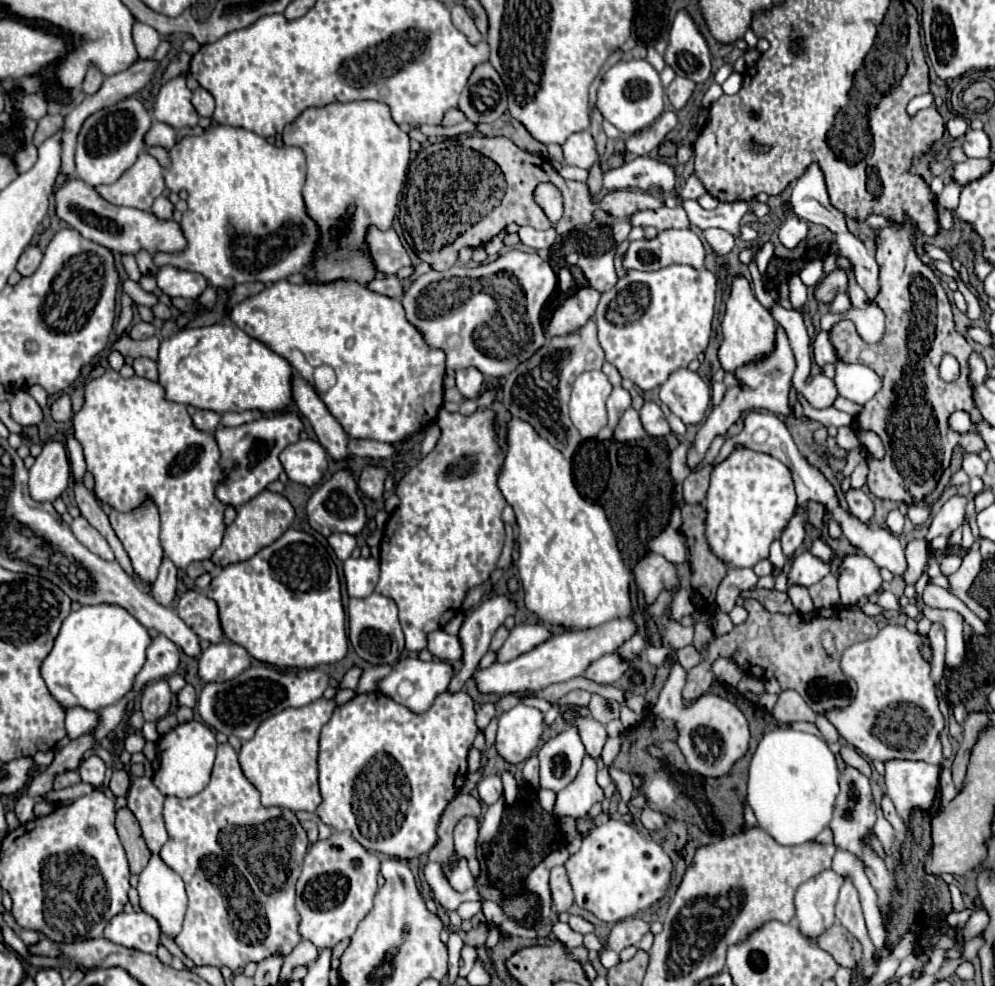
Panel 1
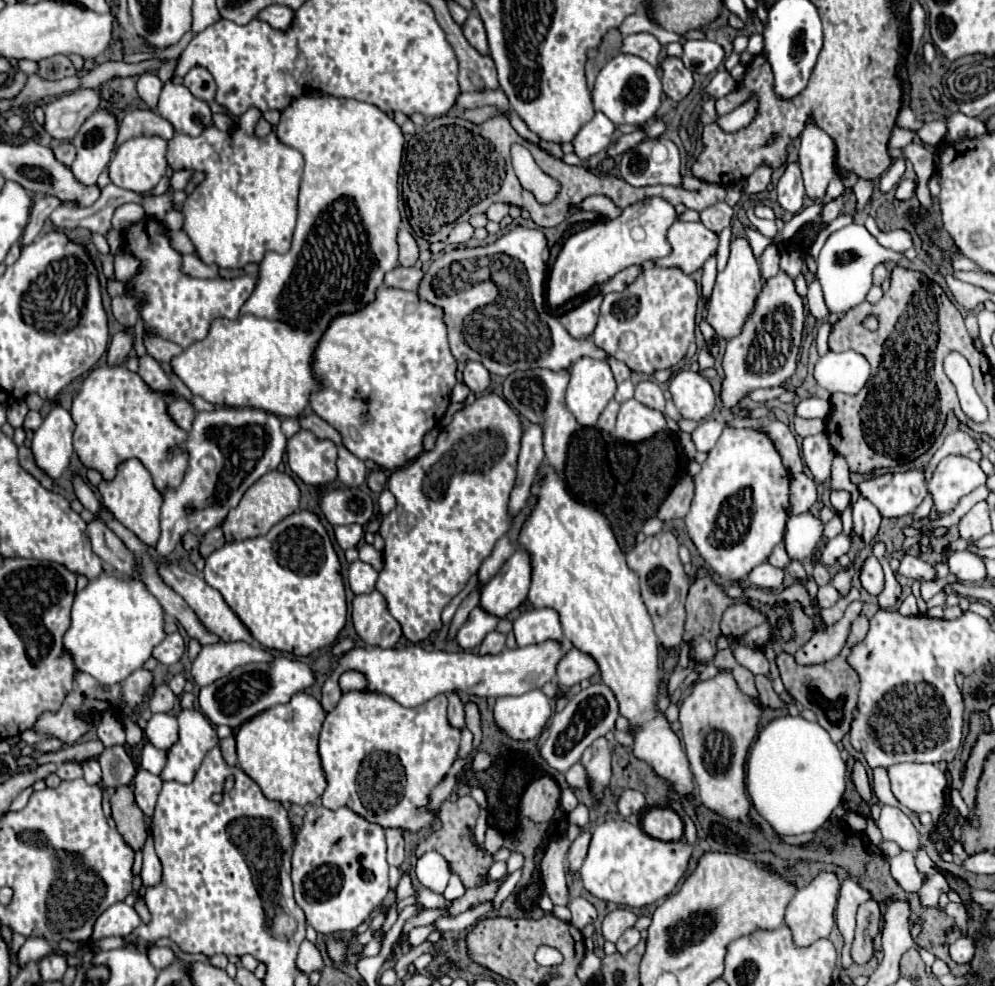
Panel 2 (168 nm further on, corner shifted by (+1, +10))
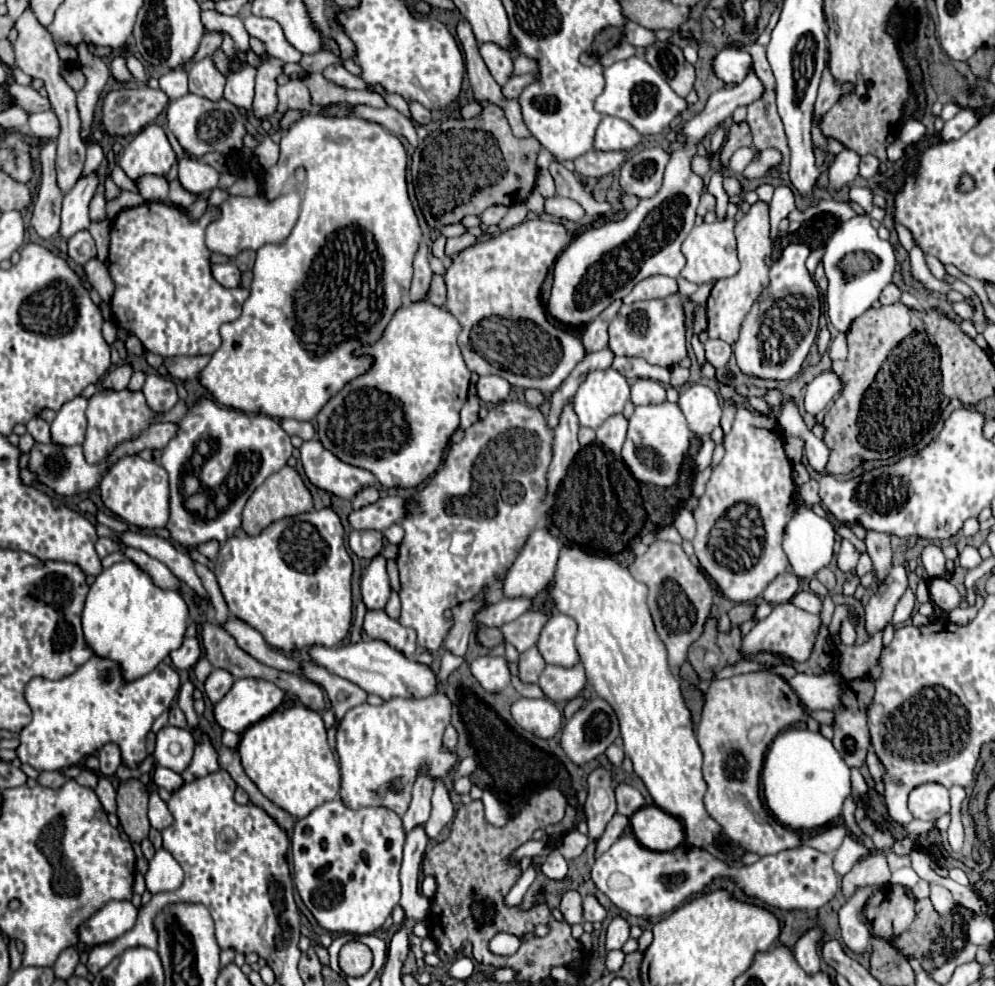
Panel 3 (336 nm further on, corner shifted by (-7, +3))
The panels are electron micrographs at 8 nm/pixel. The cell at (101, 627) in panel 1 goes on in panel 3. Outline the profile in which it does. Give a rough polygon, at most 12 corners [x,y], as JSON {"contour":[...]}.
{"contour":[[133,561],[105,569],[83,609],[85,643],[151,673],[183,641],[183,595]]}

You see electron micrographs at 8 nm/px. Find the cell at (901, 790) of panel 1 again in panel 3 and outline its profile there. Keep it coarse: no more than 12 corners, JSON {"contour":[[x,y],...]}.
{"contour":[[917,785],[909,793],[915,819],[935,821],[949,813],[949,789]]}

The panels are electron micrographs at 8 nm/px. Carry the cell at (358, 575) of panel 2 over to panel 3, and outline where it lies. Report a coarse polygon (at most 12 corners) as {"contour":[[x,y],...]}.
{"contour":[[385,557],[367,565],[361,579],[367,609],[383,609],[391,587]]}

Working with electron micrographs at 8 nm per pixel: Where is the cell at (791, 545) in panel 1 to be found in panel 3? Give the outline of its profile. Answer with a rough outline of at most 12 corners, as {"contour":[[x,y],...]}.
{"contour":[[815,479],[799,487],[803,507],[821,503]]}

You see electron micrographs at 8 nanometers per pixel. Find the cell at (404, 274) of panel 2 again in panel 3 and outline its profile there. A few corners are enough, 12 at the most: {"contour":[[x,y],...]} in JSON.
{"contour":[[443,275],[431,279],[425,297],[437,307],[445,305]]}

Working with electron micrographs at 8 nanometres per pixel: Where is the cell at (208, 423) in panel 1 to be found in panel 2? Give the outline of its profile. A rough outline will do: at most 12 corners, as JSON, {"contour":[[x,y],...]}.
{"contour":[[181,398],[167,406],[171,420],[183,428],[191,428],[195,410],[189,400]]}

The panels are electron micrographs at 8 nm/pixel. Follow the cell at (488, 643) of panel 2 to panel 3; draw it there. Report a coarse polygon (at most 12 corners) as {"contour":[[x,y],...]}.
{"contour":[[483,655],[471,673],[487,691],[511,683],[505,657]]}

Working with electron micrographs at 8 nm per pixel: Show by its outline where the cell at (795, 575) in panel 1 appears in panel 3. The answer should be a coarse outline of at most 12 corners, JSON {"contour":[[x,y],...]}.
{"contour":[[843,539],[837,567],[843,573],[855,569],[857,549]]}

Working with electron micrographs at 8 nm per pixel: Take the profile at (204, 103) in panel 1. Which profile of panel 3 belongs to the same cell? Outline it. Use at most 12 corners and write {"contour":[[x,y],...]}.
{"contour":[[211,57],[189,71],[189,91],[221,101],[225,77]]}

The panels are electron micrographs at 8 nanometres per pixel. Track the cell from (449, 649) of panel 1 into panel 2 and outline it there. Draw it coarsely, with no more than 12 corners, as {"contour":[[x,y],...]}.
{"contour":[[475,606],[457,632],[471,650],[497,628],[499,616]]}

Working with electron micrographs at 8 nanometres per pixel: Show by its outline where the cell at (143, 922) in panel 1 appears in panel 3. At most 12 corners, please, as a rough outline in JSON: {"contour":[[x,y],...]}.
{"contour":[[111,901],[79,933],[87,947],[131,931],[137,909]]}

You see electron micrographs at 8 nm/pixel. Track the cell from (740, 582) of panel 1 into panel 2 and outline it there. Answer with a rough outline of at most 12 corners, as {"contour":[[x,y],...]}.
{"contour":[[761,564],[749,574],[759,588],[777,590],[783,584],[783,568]]}

